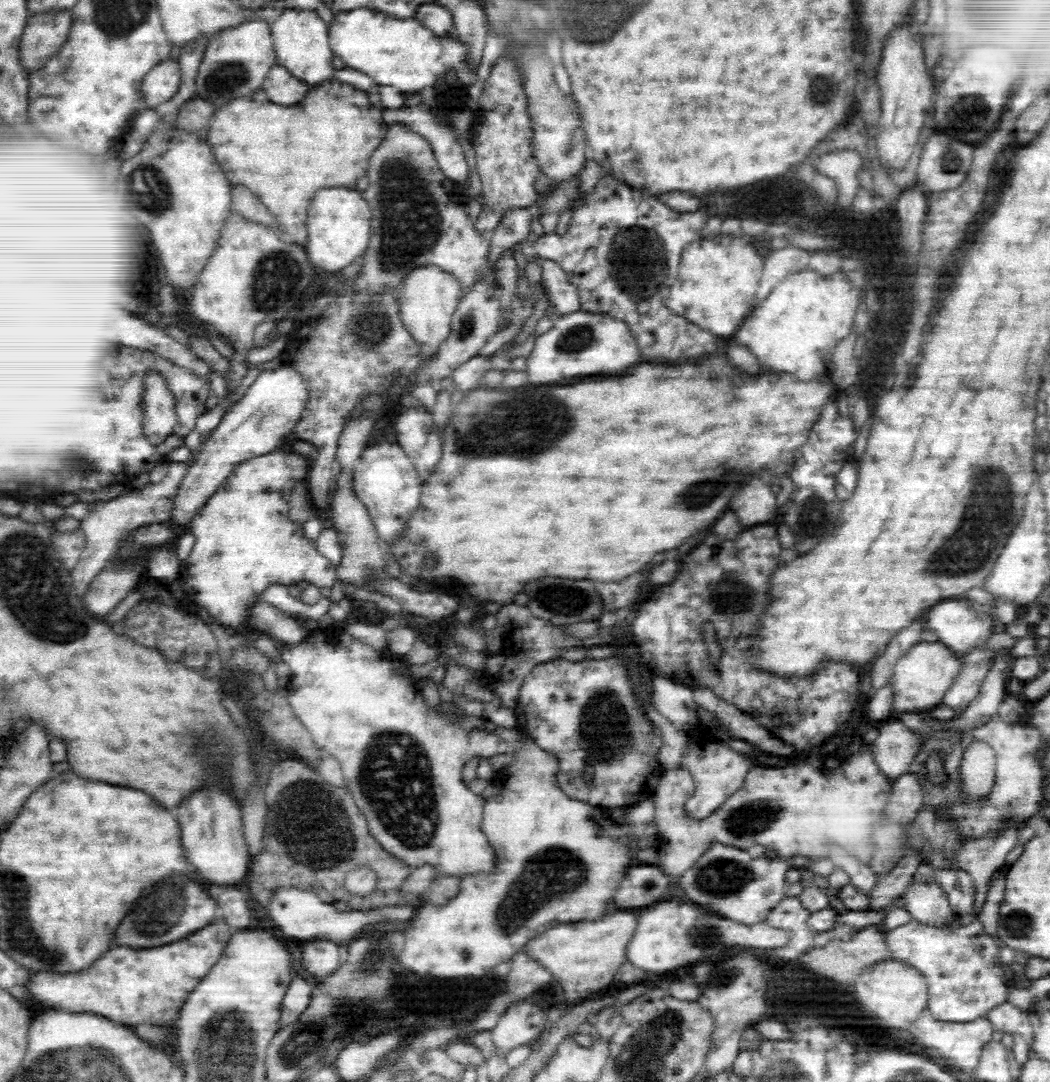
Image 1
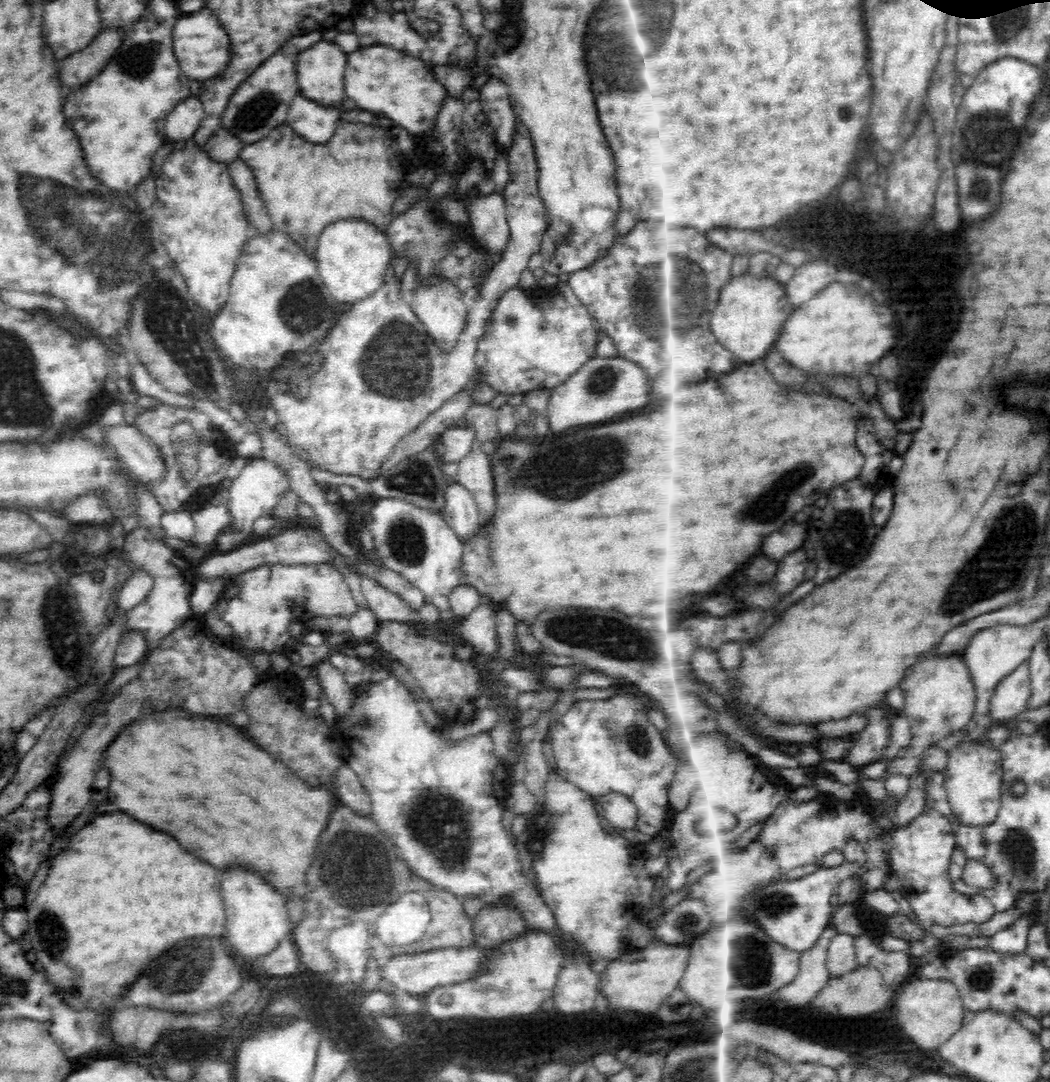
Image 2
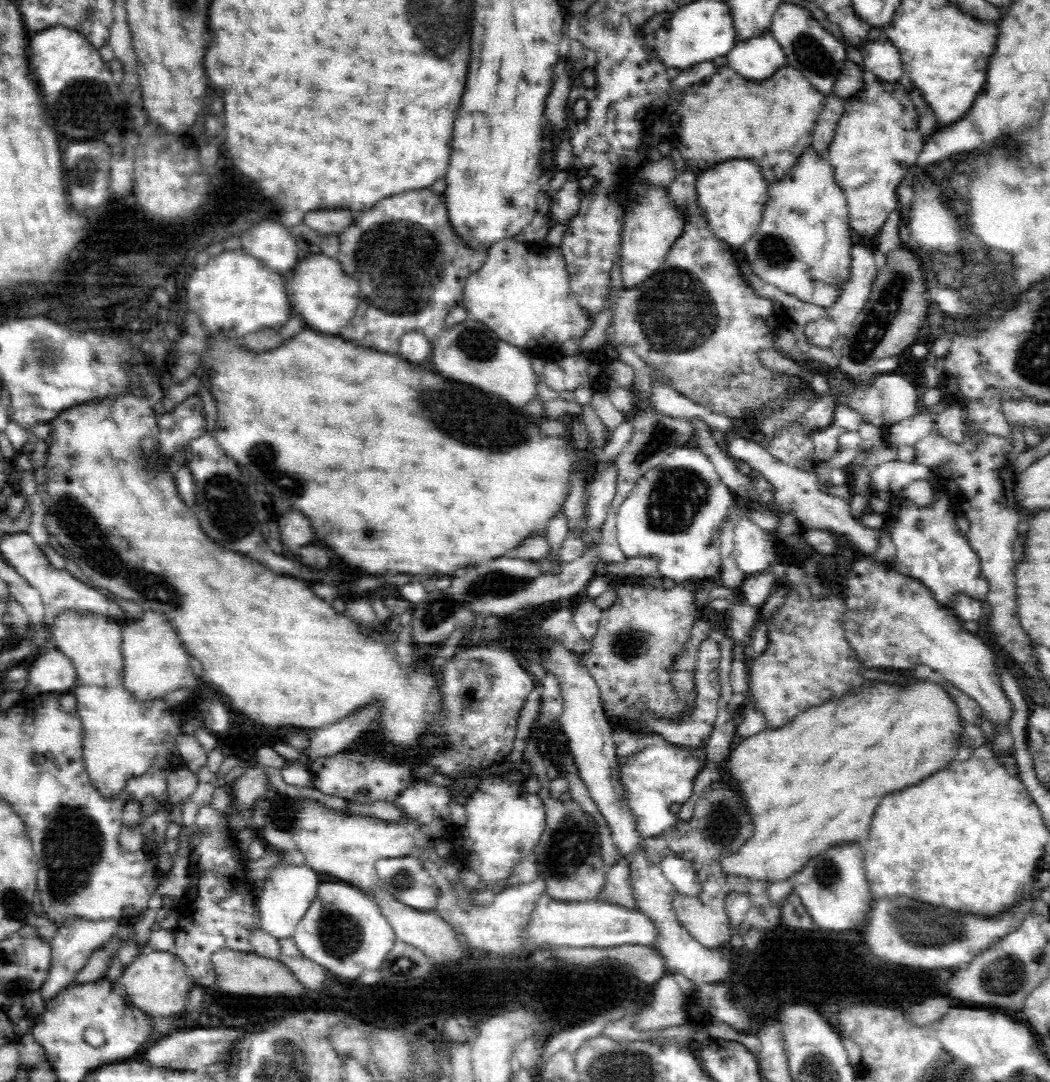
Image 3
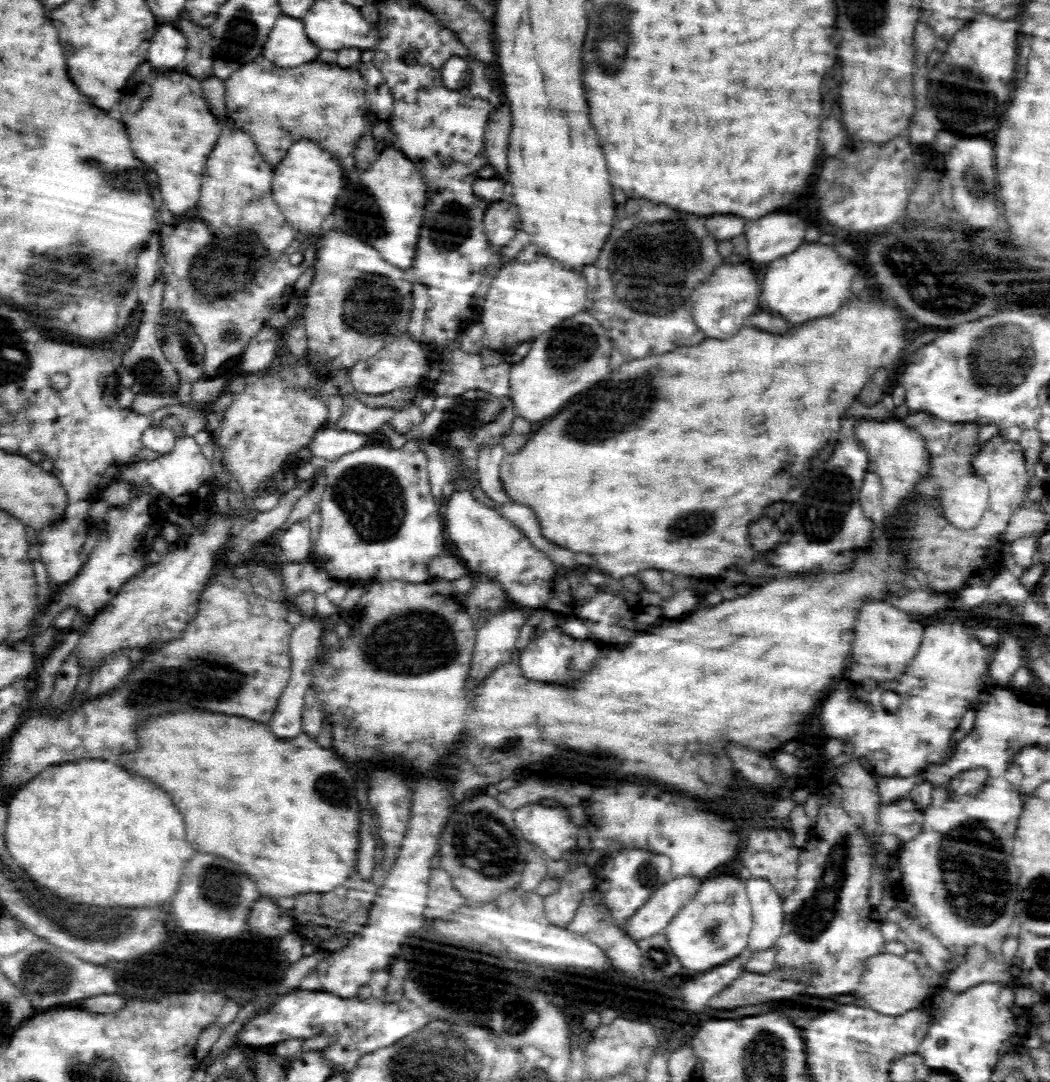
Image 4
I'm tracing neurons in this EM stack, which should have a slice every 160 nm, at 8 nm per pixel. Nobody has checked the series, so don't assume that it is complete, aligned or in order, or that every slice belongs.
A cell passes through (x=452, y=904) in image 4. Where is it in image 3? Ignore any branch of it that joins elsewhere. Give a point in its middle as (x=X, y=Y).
(x=618, y=889)

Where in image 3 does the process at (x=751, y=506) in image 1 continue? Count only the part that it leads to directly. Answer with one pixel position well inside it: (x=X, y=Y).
(x=295, y=533)

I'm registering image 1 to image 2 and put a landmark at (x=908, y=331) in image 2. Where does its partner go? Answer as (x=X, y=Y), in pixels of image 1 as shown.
(x=882, y=307)

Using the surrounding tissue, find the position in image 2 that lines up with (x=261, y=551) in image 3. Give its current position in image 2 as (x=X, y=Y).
(x=818, y=577)

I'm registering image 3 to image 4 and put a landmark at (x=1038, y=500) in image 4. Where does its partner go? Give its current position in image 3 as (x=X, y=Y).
(x=11, y=500)

